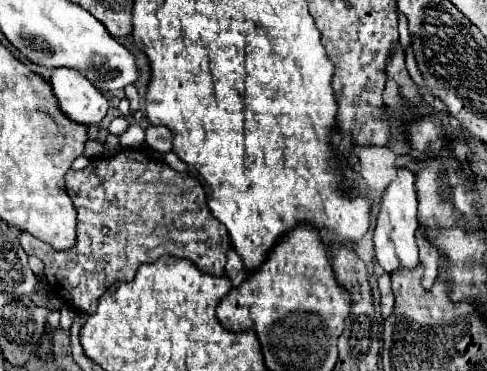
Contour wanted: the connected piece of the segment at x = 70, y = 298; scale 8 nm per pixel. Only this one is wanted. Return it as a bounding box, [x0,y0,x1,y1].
[19,149,231,315]

